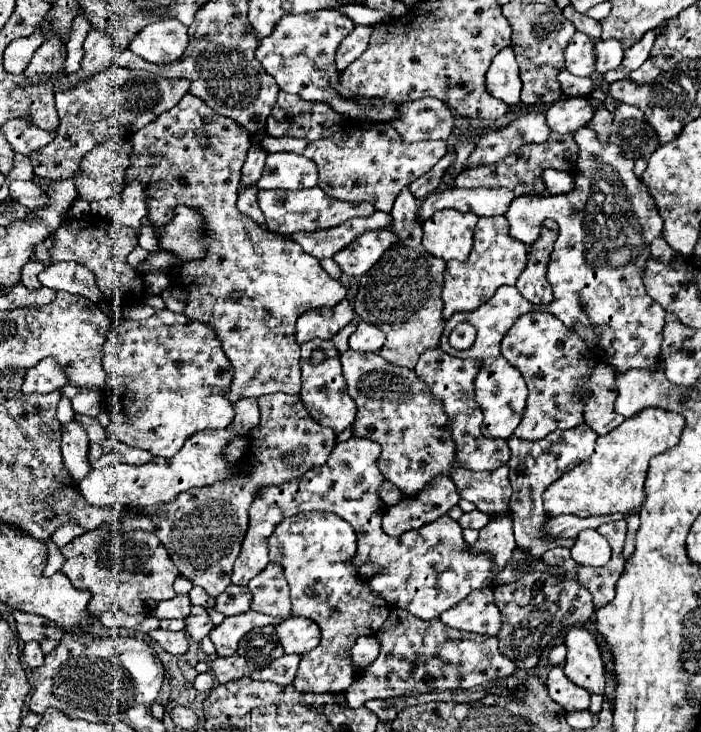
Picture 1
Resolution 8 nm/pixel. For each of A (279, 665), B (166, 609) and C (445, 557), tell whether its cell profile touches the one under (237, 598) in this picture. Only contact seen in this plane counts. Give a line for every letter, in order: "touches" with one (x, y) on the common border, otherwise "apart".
A: apart
B: apart
C: touches (239, 585)

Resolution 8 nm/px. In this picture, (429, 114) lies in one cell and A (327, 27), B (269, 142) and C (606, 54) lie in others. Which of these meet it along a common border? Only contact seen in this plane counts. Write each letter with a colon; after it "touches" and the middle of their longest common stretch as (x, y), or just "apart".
A: touches (397, 116)
B: touches (412, 142)
C: apart

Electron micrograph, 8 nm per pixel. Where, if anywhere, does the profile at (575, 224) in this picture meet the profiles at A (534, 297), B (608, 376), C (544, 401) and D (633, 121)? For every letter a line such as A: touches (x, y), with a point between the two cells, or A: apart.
A: touches (551, 287)
B: touches (609, 364)
C: touches (572, 330)
D: touches (620, 150)

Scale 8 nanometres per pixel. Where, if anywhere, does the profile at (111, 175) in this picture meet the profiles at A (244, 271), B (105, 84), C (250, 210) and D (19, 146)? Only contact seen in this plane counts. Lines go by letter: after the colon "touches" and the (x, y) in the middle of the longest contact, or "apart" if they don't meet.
A: touches (129, 157)
B: touches (97, 144)
C: apart
D: apart

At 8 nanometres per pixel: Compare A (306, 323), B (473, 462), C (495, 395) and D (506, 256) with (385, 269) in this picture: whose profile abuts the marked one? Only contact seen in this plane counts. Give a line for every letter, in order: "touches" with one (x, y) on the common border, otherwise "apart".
A: touches (353, 310)
B: touches (422, 353)
C: touches (442, 333)
D: touches (441, 292)

